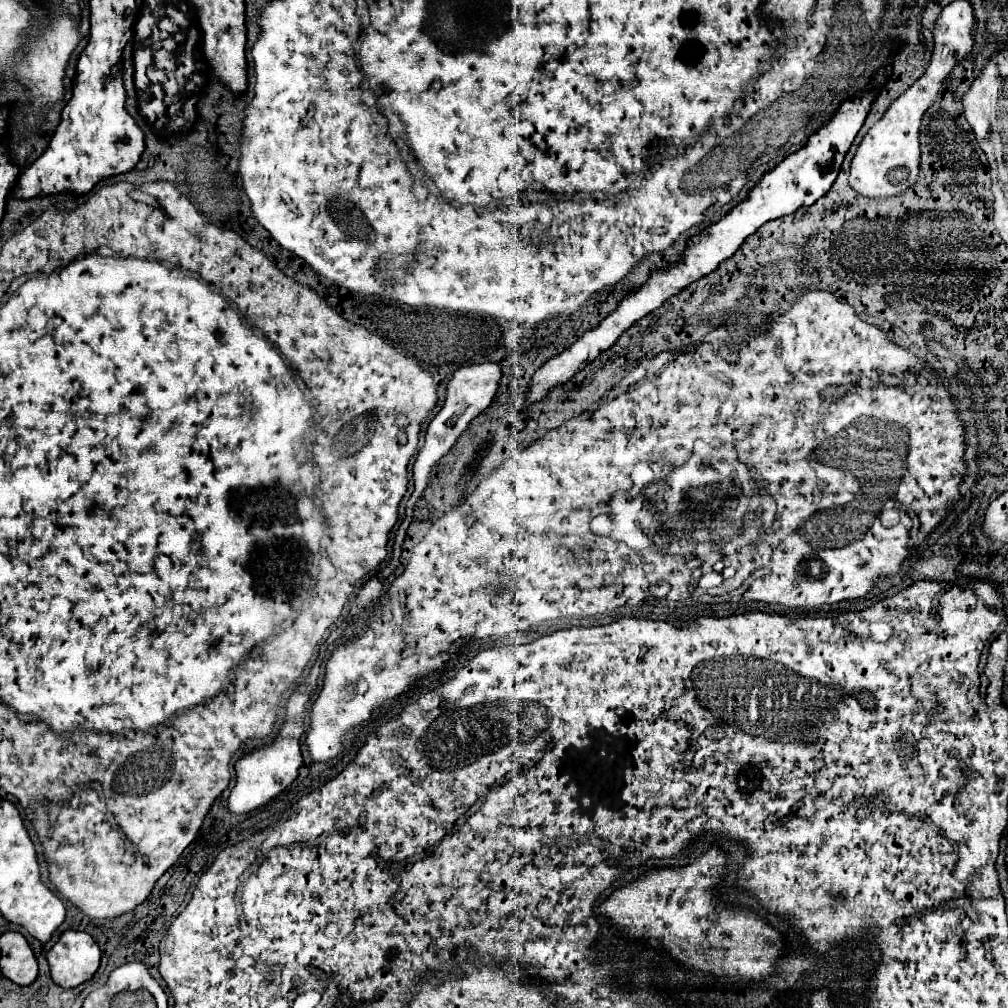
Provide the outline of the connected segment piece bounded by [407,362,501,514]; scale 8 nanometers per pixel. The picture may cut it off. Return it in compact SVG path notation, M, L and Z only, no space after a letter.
M483 362L483 364L471 364L471 366L463 366L459 368L457 372L453 372L451 380L447 382L447 394L445 394L445 404L443 408L435 414L435 418L429 422L429 428L427 428L427 434L425 434L425 444L423 448L417 452L417 458L415 458L415 464L413 464L413 482L415 482L415 490L407 502L407 512L411 514L411 508L413 504L417 502L417 498L421 496L421 492L425 490L427 486L427 478L429 478L429 472L433 468L433 464L445 456L451 446L457 442L457 438L467 430L469 422L479 416L491 402L493 402L493 396L497 392L497 384L499 384L499 378L501 378L501 368L497 362Z

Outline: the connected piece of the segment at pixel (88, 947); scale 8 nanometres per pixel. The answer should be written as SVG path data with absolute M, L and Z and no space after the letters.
M65 930L45 958L51 980L61 988L75 988L93 978L99 968L101 950L87 932Z

